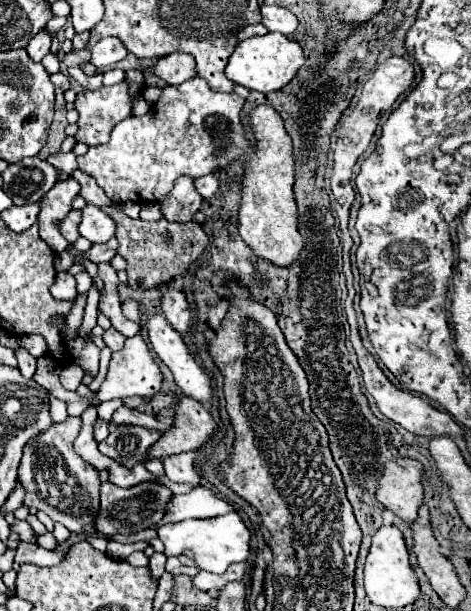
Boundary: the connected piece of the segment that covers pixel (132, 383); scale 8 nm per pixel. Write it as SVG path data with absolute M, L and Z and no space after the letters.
M142 333L126 339L124 349L114 353L110 359L110 367L108 367L108 375L98 391L98 399L100 401L108 401L108 399L116 399L116 397L136 397L136 395L156 395L162 389L162 381L164 375L158 367L158 363L152 357L150 347L146 345Z

